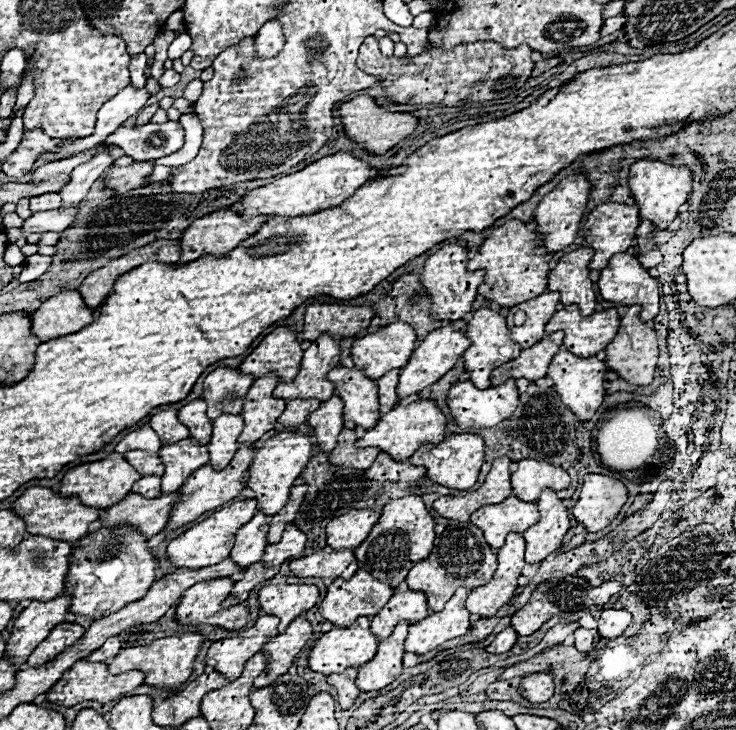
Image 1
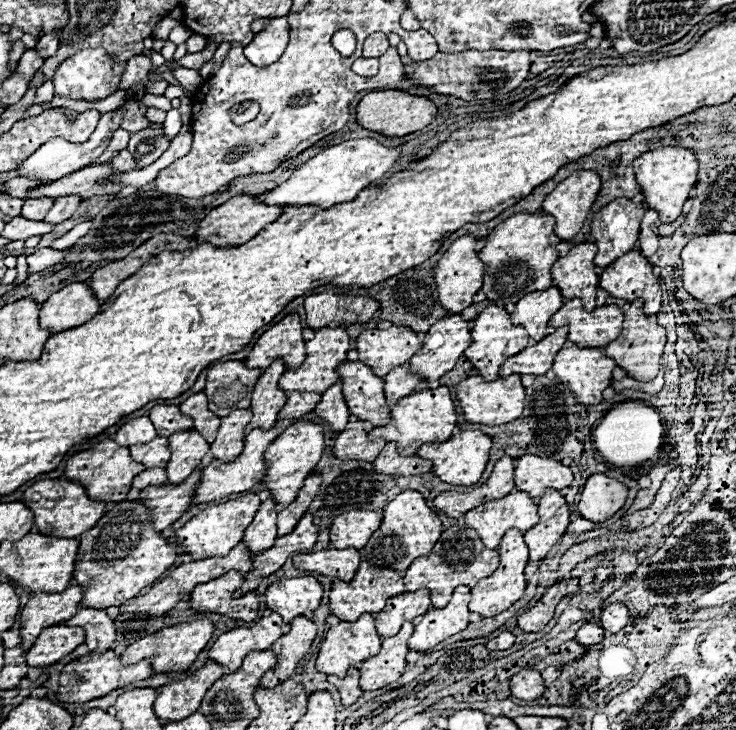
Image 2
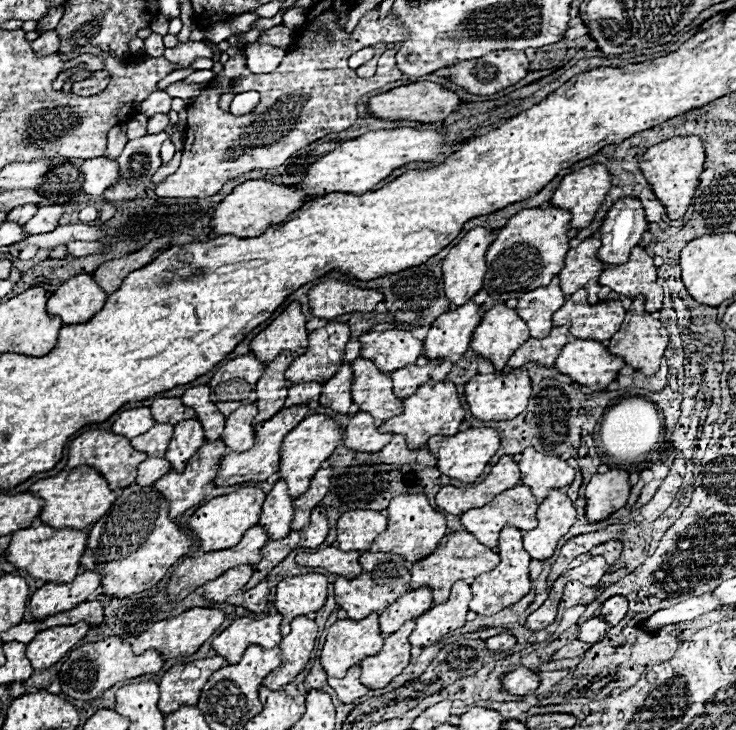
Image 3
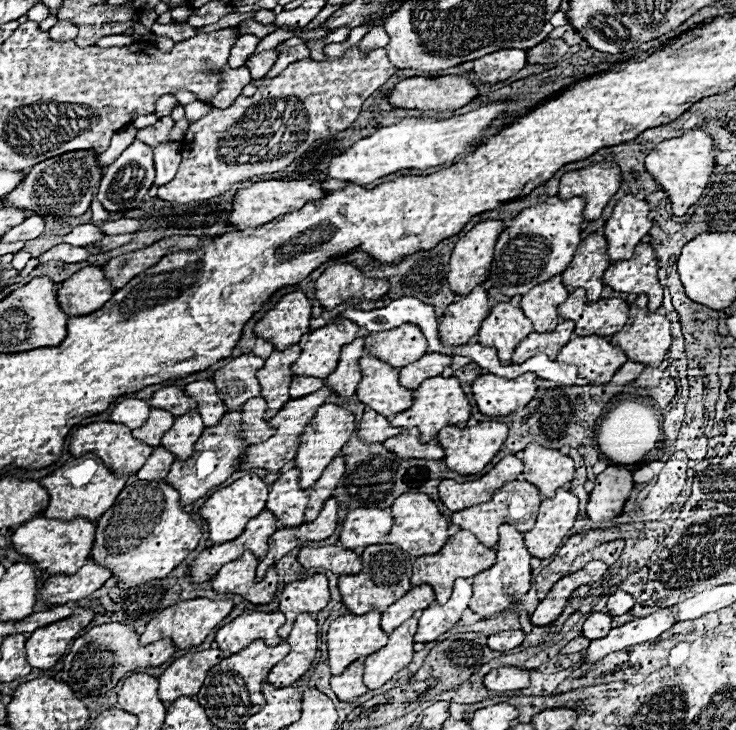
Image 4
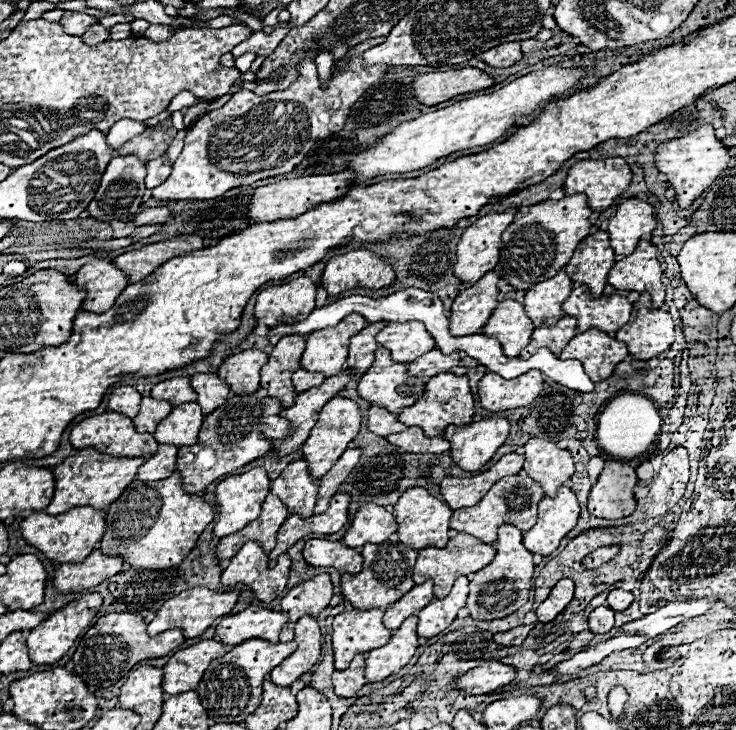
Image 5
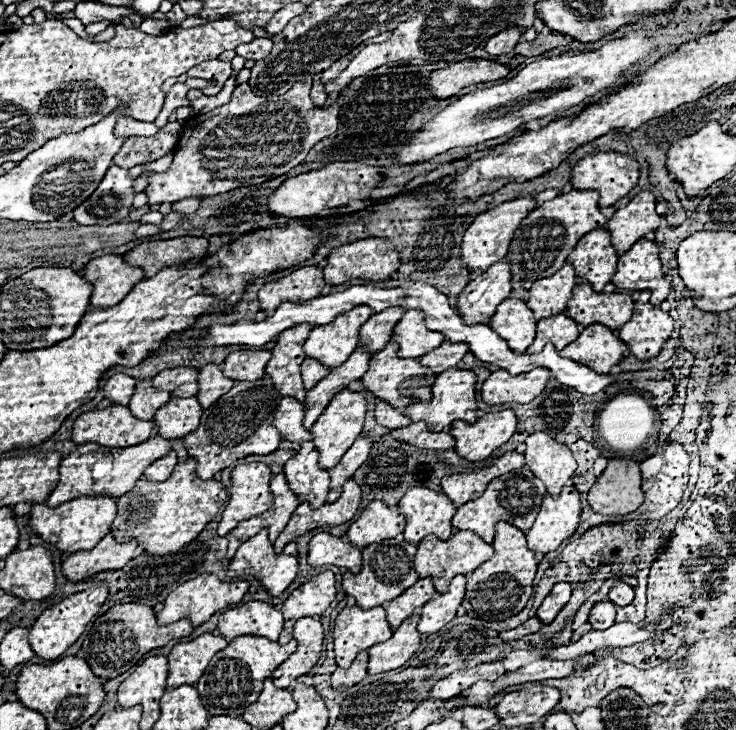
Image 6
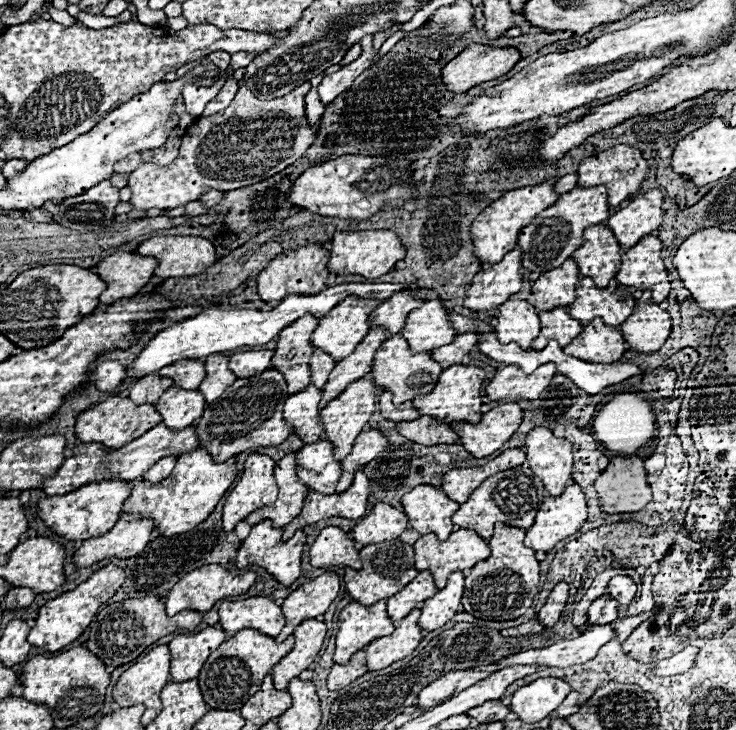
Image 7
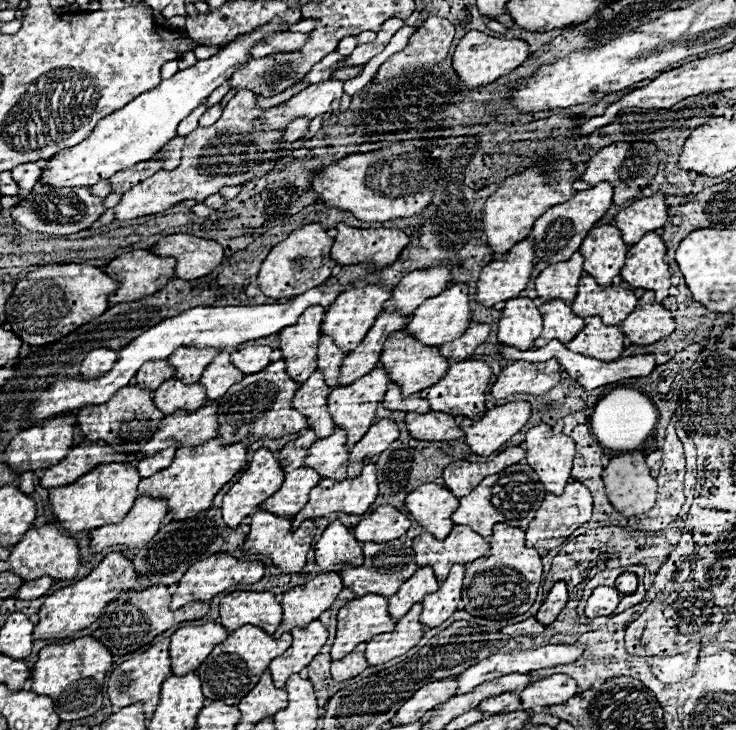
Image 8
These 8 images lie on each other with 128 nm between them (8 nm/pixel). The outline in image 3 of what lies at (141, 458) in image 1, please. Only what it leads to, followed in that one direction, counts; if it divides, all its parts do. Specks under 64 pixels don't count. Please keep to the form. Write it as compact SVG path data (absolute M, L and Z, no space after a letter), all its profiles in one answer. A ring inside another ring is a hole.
M154 424L150 432L136 436L132 440L132 446L146 456L164 456L172 440L172 426L170 424Z

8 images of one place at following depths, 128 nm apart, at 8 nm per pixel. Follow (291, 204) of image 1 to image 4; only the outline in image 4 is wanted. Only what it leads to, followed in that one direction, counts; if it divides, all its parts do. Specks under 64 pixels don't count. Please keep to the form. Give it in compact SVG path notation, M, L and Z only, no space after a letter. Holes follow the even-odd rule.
M492 102L484 108L478 108L474 112L438 120L438 118L404 118L392 126L378 128L372 136L366 136L352 144L342 154L334 156L328 166L328 178L344 180L350 184L366 186L386 174L392 174L396 170L404 168L418 168L426 170L430 166L444 164L446 160L454 160L464 150L470 150L482 140L482 132L488 130L490 122L496 120L508 102Z

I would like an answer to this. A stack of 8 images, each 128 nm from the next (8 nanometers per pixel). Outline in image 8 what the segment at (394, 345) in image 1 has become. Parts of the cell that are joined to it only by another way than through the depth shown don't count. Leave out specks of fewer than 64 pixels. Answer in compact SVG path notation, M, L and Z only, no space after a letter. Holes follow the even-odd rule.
M454 284L446 288L442 294L420 304L412 314L412 320L408 322L406 332L410 332L410 336L414 336L418 342L426 346L438 346L438 344L446 344L446 340L454 340L454 336L462 336L470 320L472 320L472 312L468 306L468 286Z

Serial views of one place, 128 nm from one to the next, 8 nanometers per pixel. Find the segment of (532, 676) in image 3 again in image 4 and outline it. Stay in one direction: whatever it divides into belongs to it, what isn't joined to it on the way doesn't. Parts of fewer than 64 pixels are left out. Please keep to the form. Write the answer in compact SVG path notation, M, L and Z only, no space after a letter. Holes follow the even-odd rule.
M496 668L484 678L484 686L492 692L516 692L530 686L528 670L520 668Z

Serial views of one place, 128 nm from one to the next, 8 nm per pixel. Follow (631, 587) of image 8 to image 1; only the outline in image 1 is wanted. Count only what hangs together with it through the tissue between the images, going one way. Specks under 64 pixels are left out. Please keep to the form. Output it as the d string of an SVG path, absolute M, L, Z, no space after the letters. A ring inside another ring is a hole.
M616 608L602 610L598 618L598 632L606 640L614 640L628 628L630 622L632 622L632 616L626 610L616 610Z

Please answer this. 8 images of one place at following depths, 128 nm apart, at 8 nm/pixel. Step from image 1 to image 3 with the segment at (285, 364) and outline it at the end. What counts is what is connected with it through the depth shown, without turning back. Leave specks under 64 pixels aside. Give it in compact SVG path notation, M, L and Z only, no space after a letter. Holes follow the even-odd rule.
M292 302L268 328L264 328L250 344L260 362L272 362L280 352L288 350L302 356L308 348L306 316L298 302Z

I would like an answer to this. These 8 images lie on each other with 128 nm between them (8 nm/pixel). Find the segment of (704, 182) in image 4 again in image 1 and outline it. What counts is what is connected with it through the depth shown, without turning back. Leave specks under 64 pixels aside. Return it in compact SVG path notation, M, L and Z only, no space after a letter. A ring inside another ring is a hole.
M638 160L630 168L628 186L634 202L640 206L640 222L650 220L654 228L666 230L668 224L678 216L678 208L688 200L692 192L692 172L688 168L674 168L658 160Z

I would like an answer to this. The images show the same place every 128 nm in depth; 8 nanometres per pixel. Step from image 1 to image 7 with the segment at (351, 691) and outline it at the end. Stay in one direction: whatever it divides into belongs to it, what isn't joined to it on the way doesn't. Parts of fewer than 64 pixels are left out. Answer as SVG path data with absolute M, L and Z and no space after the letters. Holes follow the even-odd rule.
M360 650L352 656L352 660L346 666L340 666L340 664L332 666L330 676L328 676L328 690L342 690L366 672L368 672L366 654L364 654L364 650Z

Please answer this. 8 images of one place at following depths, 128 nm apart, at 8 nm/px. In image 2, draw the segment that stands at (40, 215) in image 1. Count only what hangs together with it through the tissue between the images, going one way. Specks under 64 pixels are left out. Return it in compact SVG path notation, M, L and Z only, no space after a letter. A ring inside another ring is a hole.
M16 216L12 222L6 224L2 236L8 240L26 240L30 236L44 236L54 230L54 224L42 222L42 220L28 220L22 216Z

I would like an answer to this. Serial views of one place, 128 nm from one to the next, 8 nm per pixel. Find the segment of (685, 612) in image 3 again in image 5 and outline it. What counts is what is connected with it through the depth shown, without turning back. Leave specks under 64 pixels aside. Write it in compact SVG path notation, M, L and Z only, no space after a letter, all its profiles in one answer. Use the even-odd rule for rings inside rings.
M622 634L622 636L612 636L606 640L600 640L596 644L590 644L588 648L584 648L582 652L578 652L574 658L560 662L558 666L554 666L550 672L556 674L578 674L584 668L590 668L598 662L602 662L608 654L612 652L620 652L620 650L628 650L628 648L636 648L640 644L646 642L646 636L642 634Z

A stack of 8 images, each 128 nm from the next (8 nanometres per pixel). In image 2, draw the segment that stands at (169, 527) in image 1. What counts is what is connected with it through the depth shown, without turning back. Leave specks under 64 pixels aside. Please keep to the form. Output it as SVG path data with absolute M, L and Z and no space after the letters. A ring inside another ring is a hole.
M272 428L272 430L266 430L266 432L250 432L246 438L244 438L244 450L242 454L230 462L230 464L222 464L218 460L212 460L206 468L202 468L202 476L200 476L200 482L198 482L198 488L192 496L192 506L196 504L206 504L206 502L212 502L212 500L220 500L220 498L228 498L232 494L238 494L238 492L246 492L250 490L252 486L256 486L258 482L262 482L262 478L266 476L266 462L262 458L264 450L268 448L268 444L278 436L278 432Z

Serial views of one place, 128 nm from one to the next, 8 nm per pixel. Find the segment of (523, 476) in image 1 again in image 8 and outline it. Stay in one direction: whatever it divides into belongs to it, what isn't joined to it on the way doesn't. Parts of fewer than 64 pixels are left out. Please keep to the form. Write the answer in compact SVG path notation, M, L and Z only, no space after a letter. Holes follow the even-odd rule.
M548 424L534 426L526 432L526 462L540 476L550 494L562 494L570 480L574 460L574 440L554 434Z

